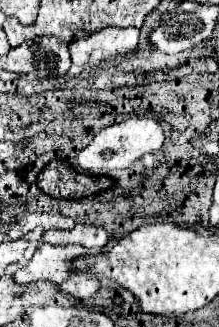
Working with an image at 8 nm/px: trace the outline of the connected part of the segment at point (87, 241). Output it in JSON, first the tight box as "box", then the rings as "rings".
{"box":[42,224,108,254],"rings":[[[76,224],[72,230],[48,230],[44,232],[42,240],[50,244],[80,244],[86,248],[86,252],[98,254],[106,246],[108,234],[102,228]]]}

